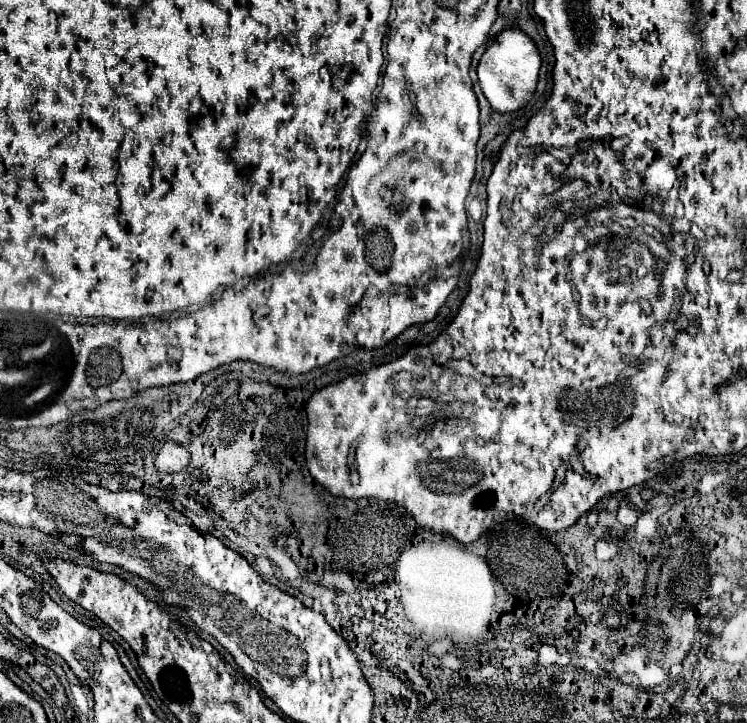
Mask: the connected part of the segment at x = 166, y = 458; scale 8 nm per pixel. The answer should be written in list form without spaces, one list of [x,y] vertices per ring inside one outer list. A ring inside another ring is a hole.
[[[164,443],[164,447],[160,449],[160,453],[158,453],[156,461],[154,461],[156,469],[160,469],[164,473],[180,471],[188,463],[190,463],[190,453],[180,443]]]

